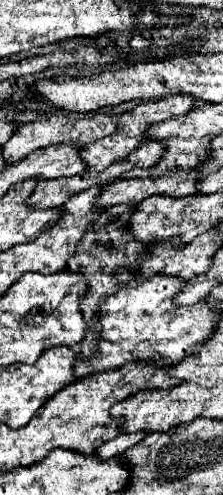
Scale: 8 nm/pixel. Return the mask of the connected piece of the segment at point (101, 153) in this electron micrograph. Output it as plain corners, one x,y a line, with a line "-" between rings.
173,95
173,97
159,99
159,101
139,103
131,111
117,115
115,117
117,131
113,135
105,137
105,139
99,139
97,143
91,143
89,147
83,147
81,149
81,157
87,163
87,171
101,171
103,167
107,167
111,163
121,161
127,153
131,153
133,149
137,149
137,145
145,139
145,131
149,129
149,125
159,123
159,121
165,121
165,119
171,119
171,117
177,117
177,115
185,115
189,109
193,109
193,101
195,99
189,97
189,95

